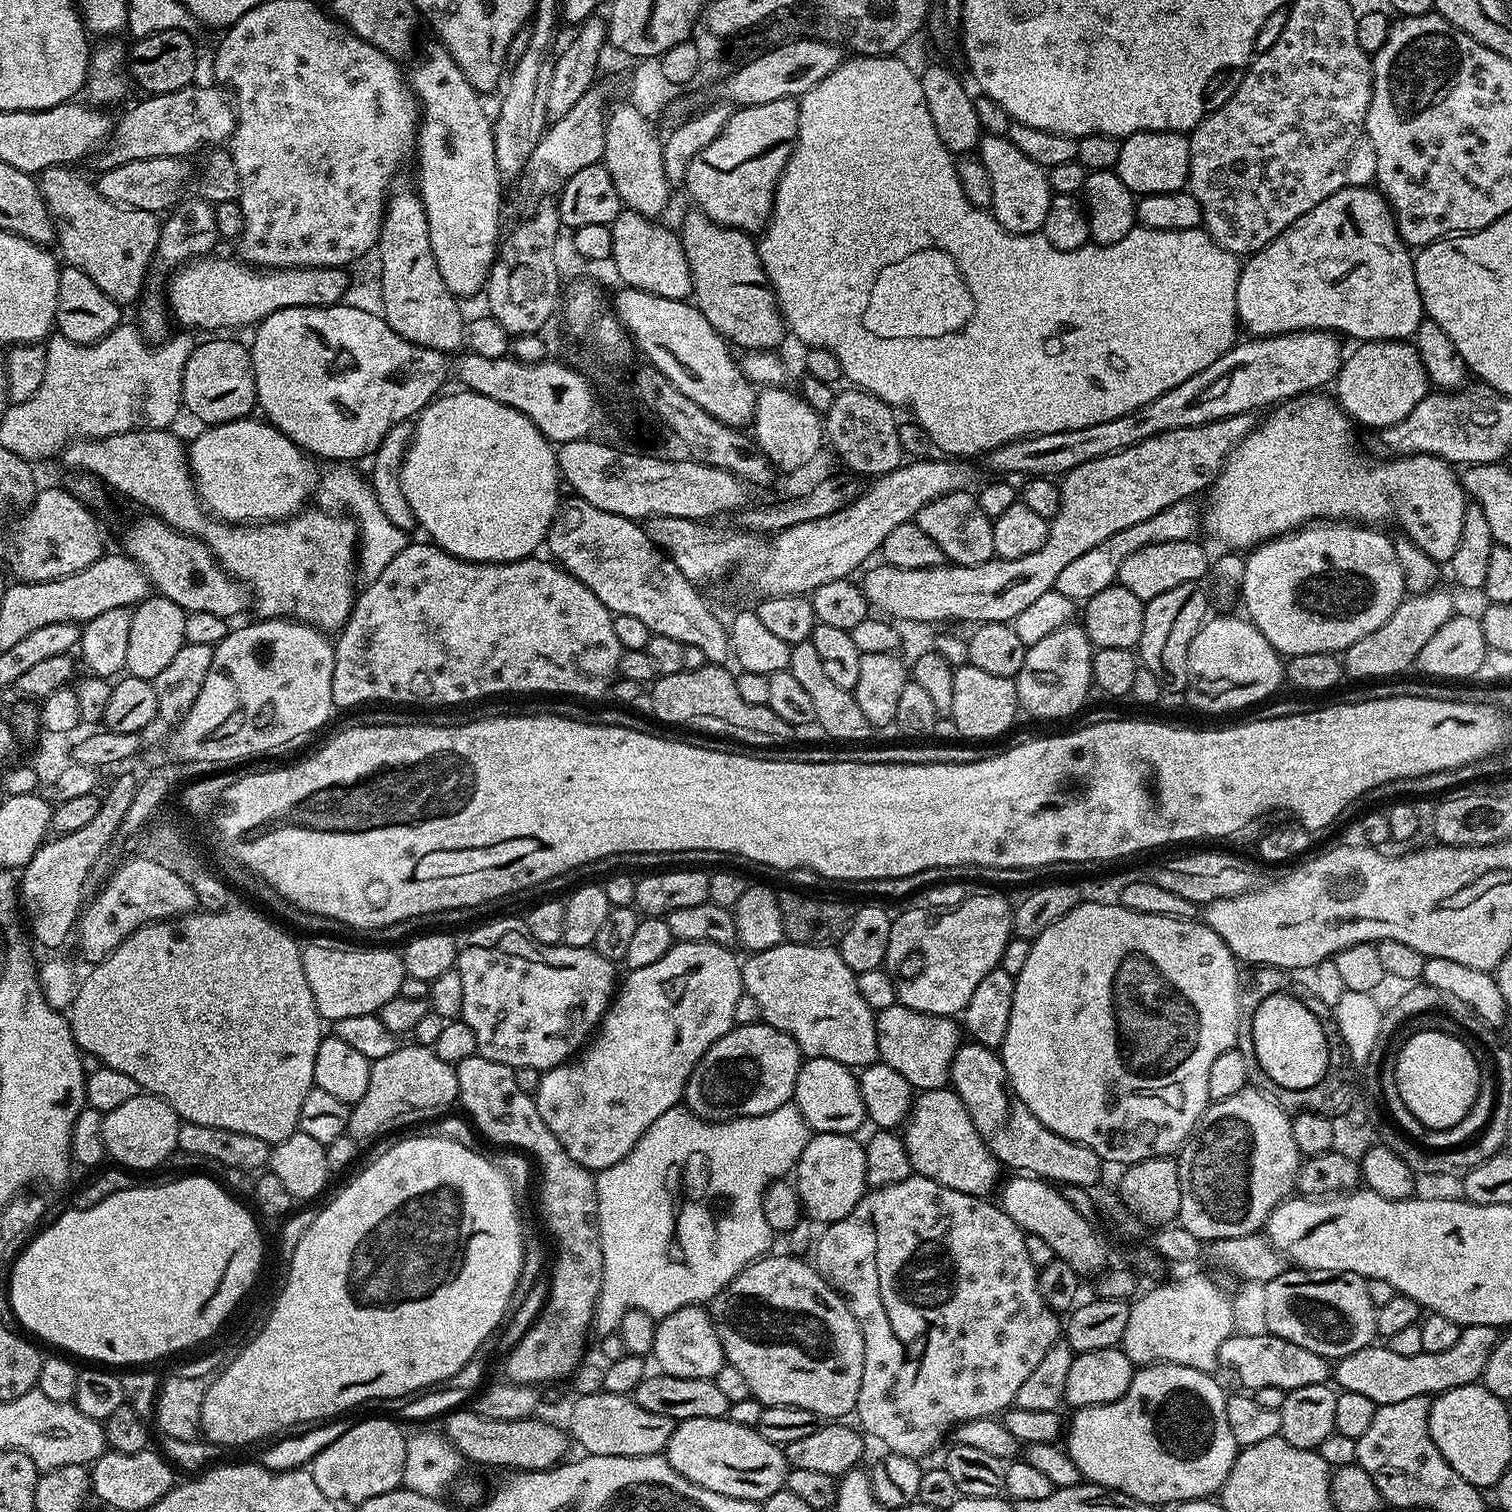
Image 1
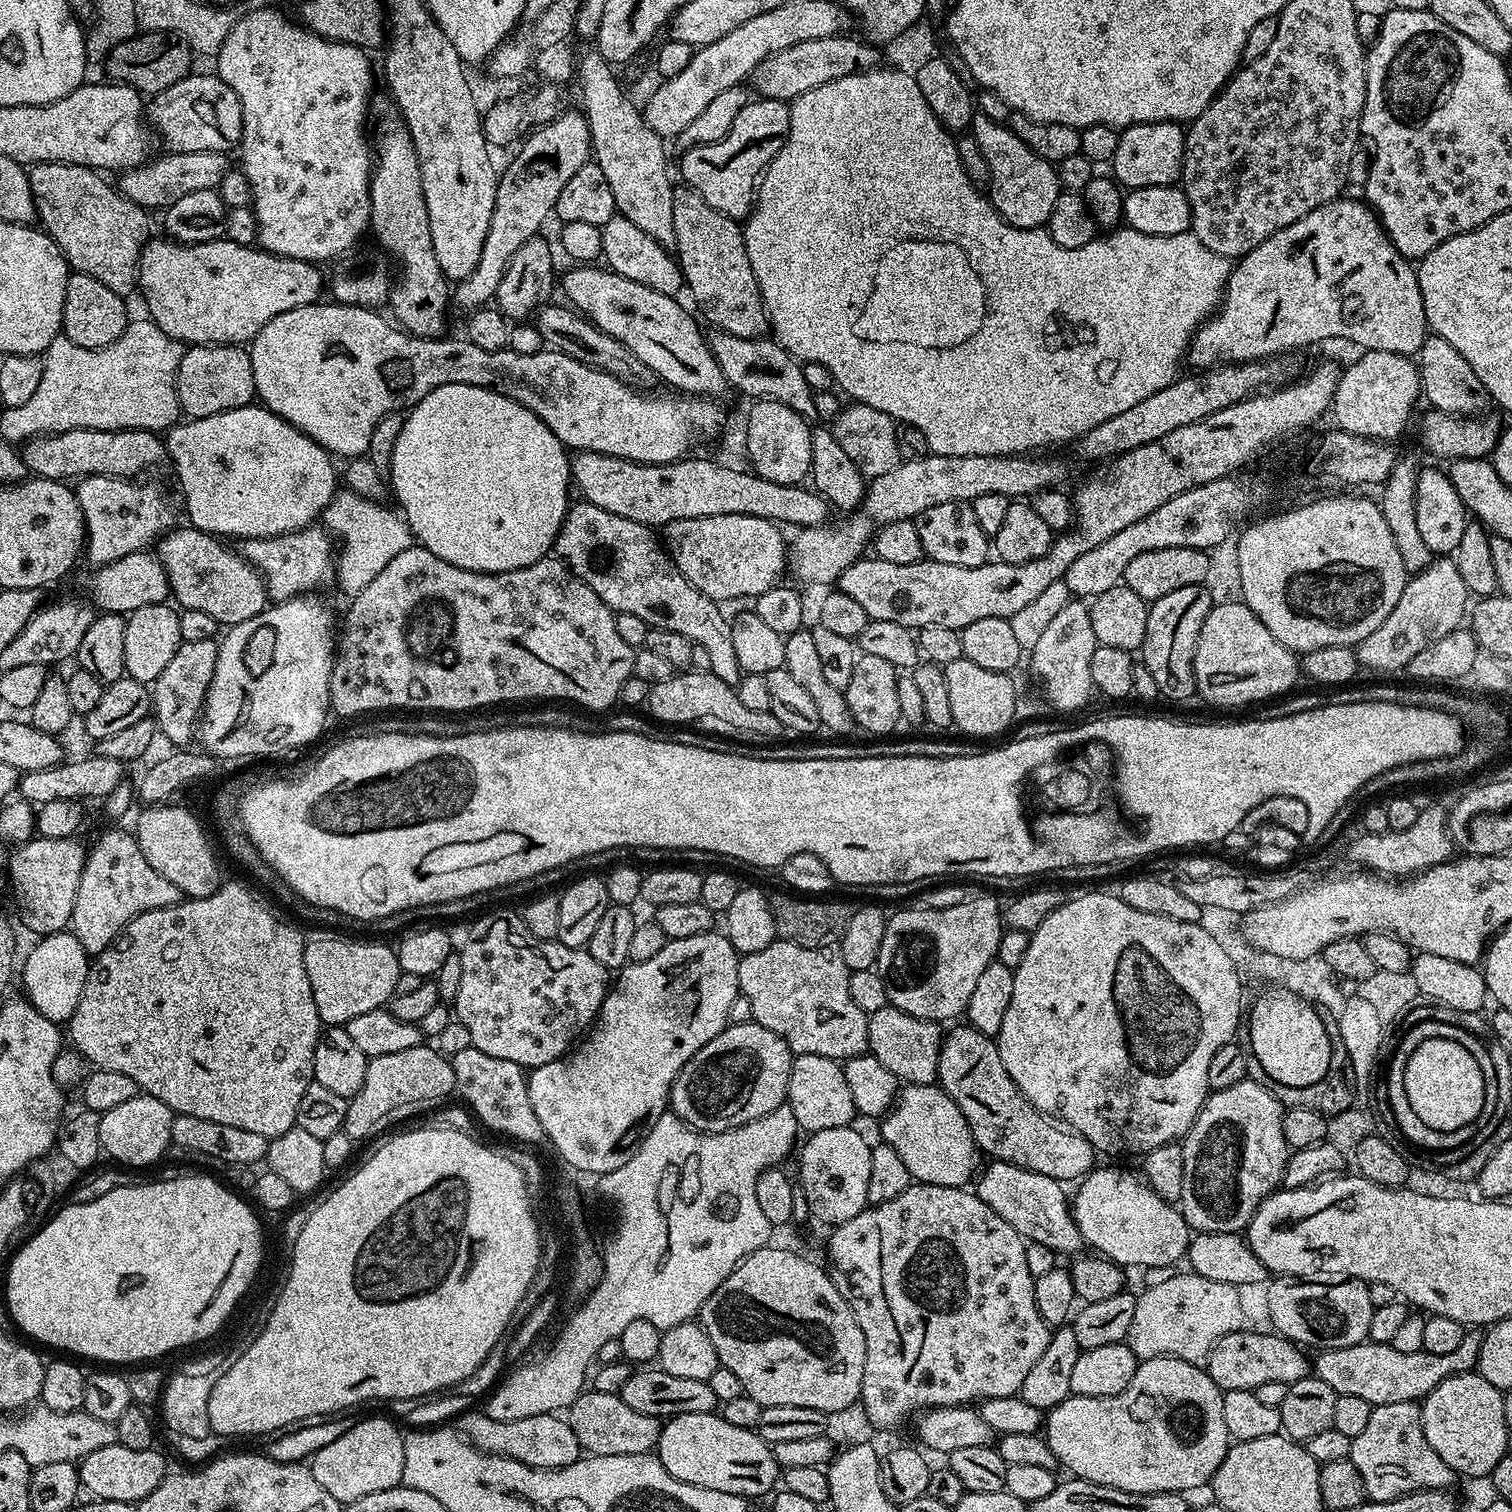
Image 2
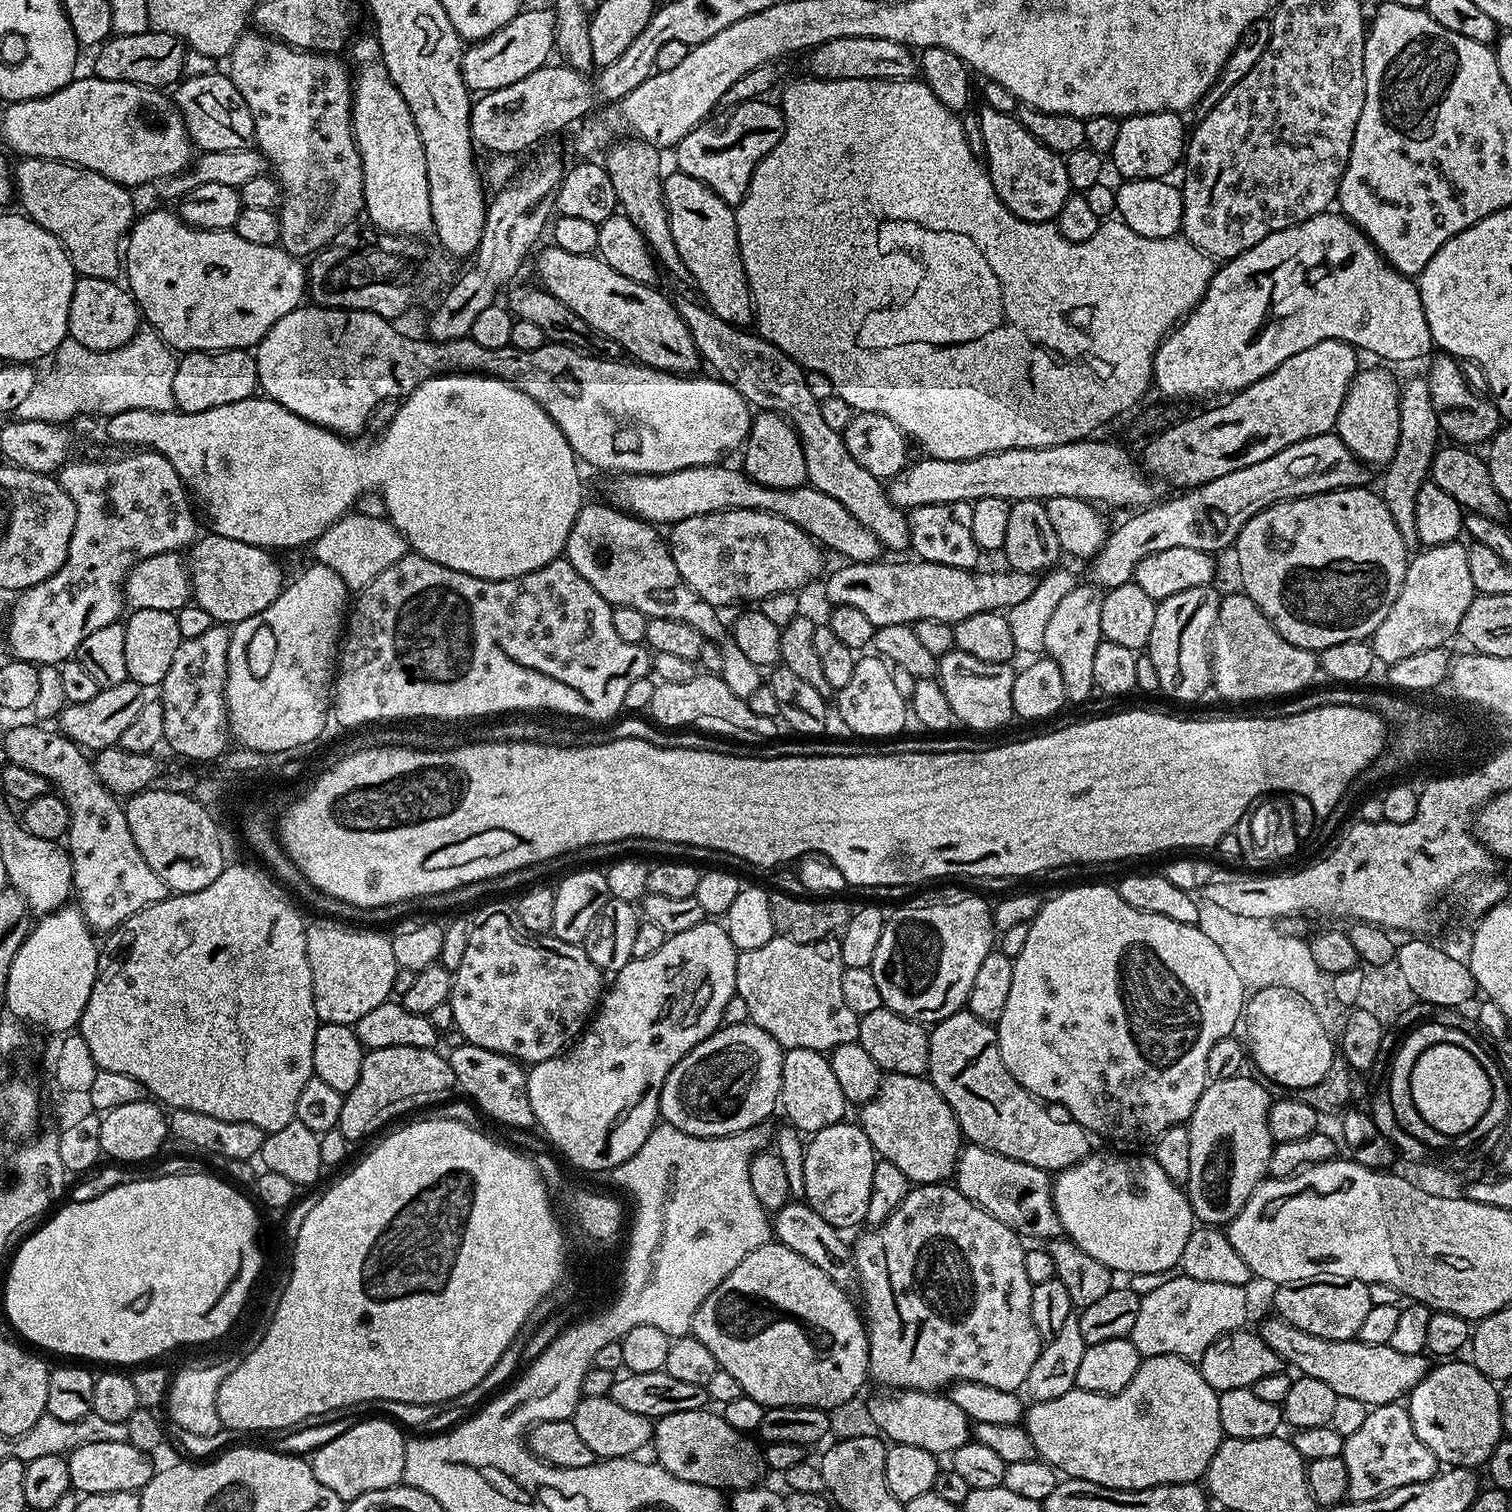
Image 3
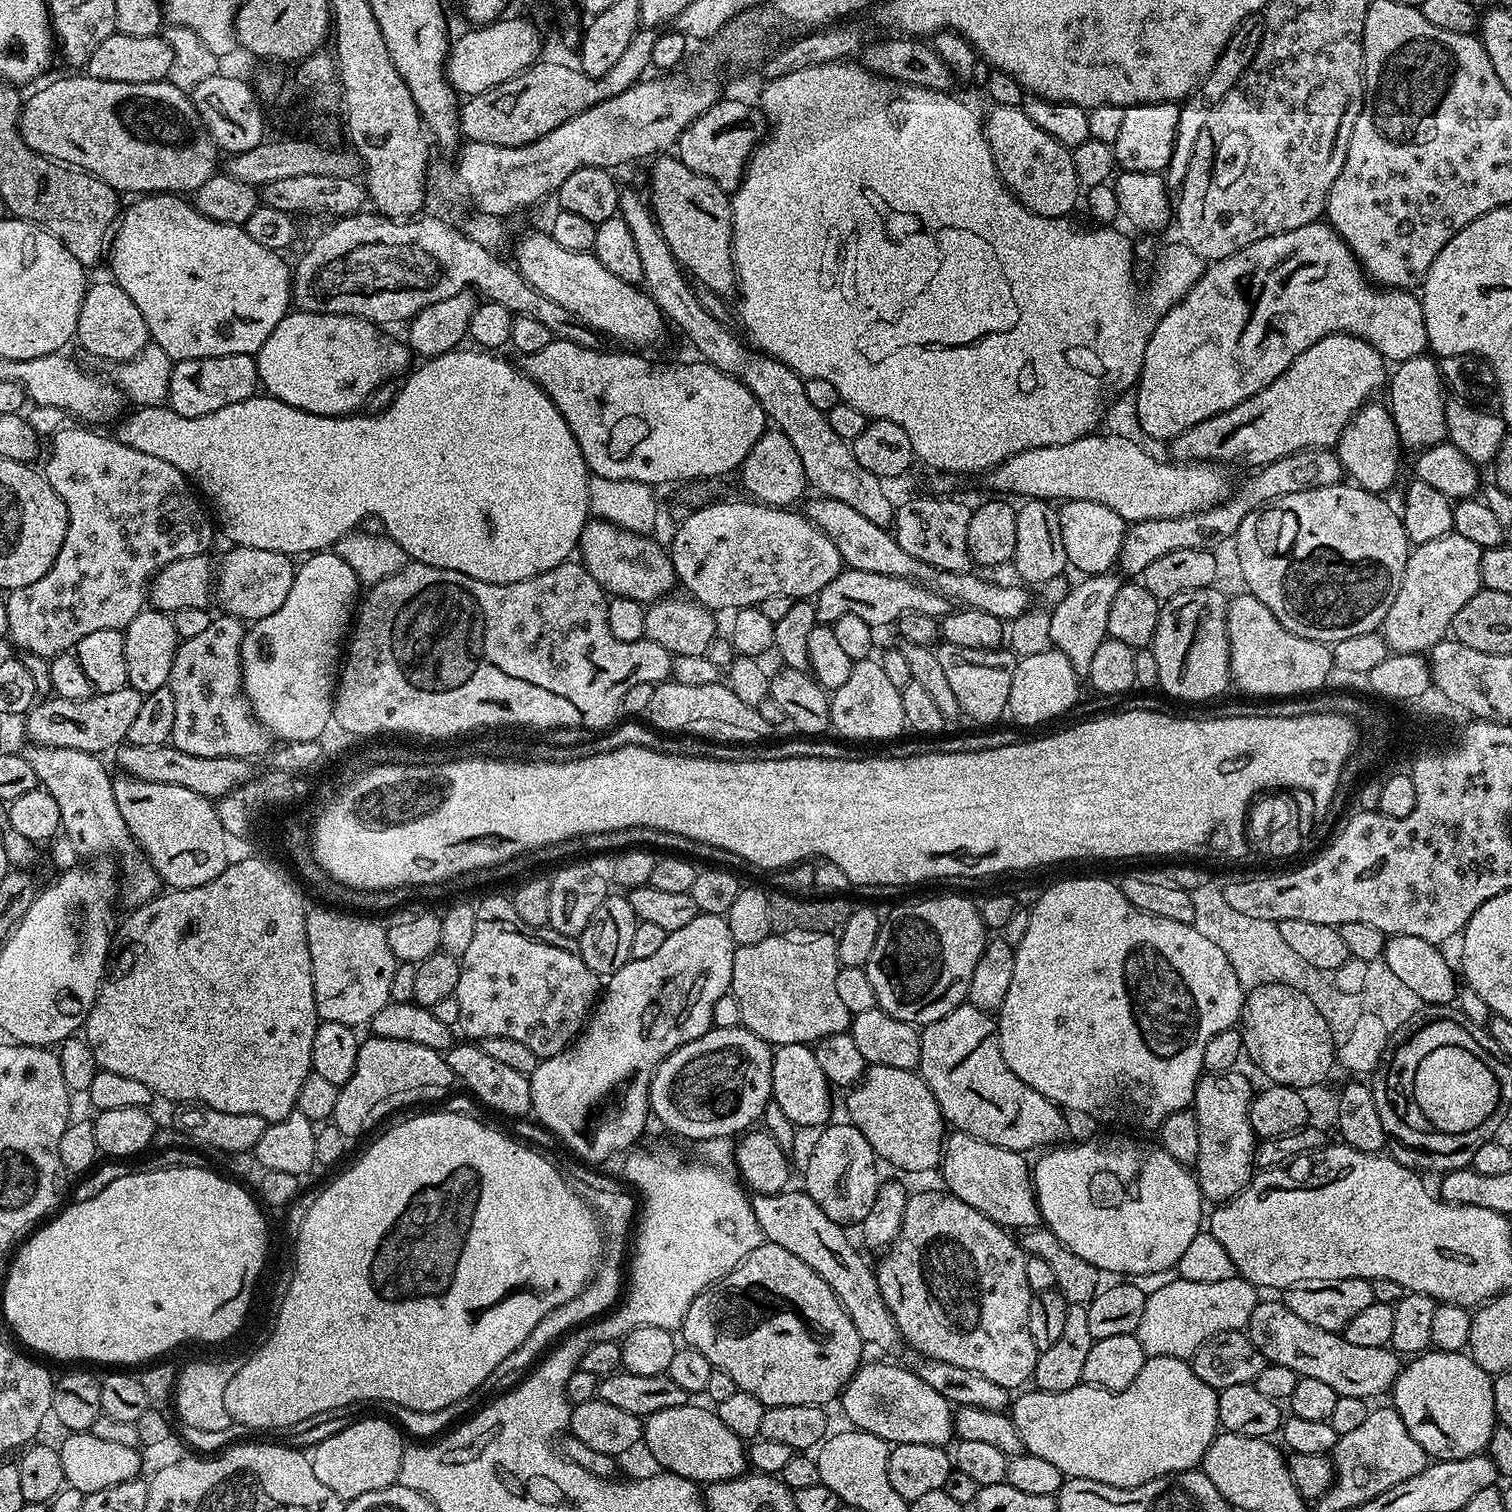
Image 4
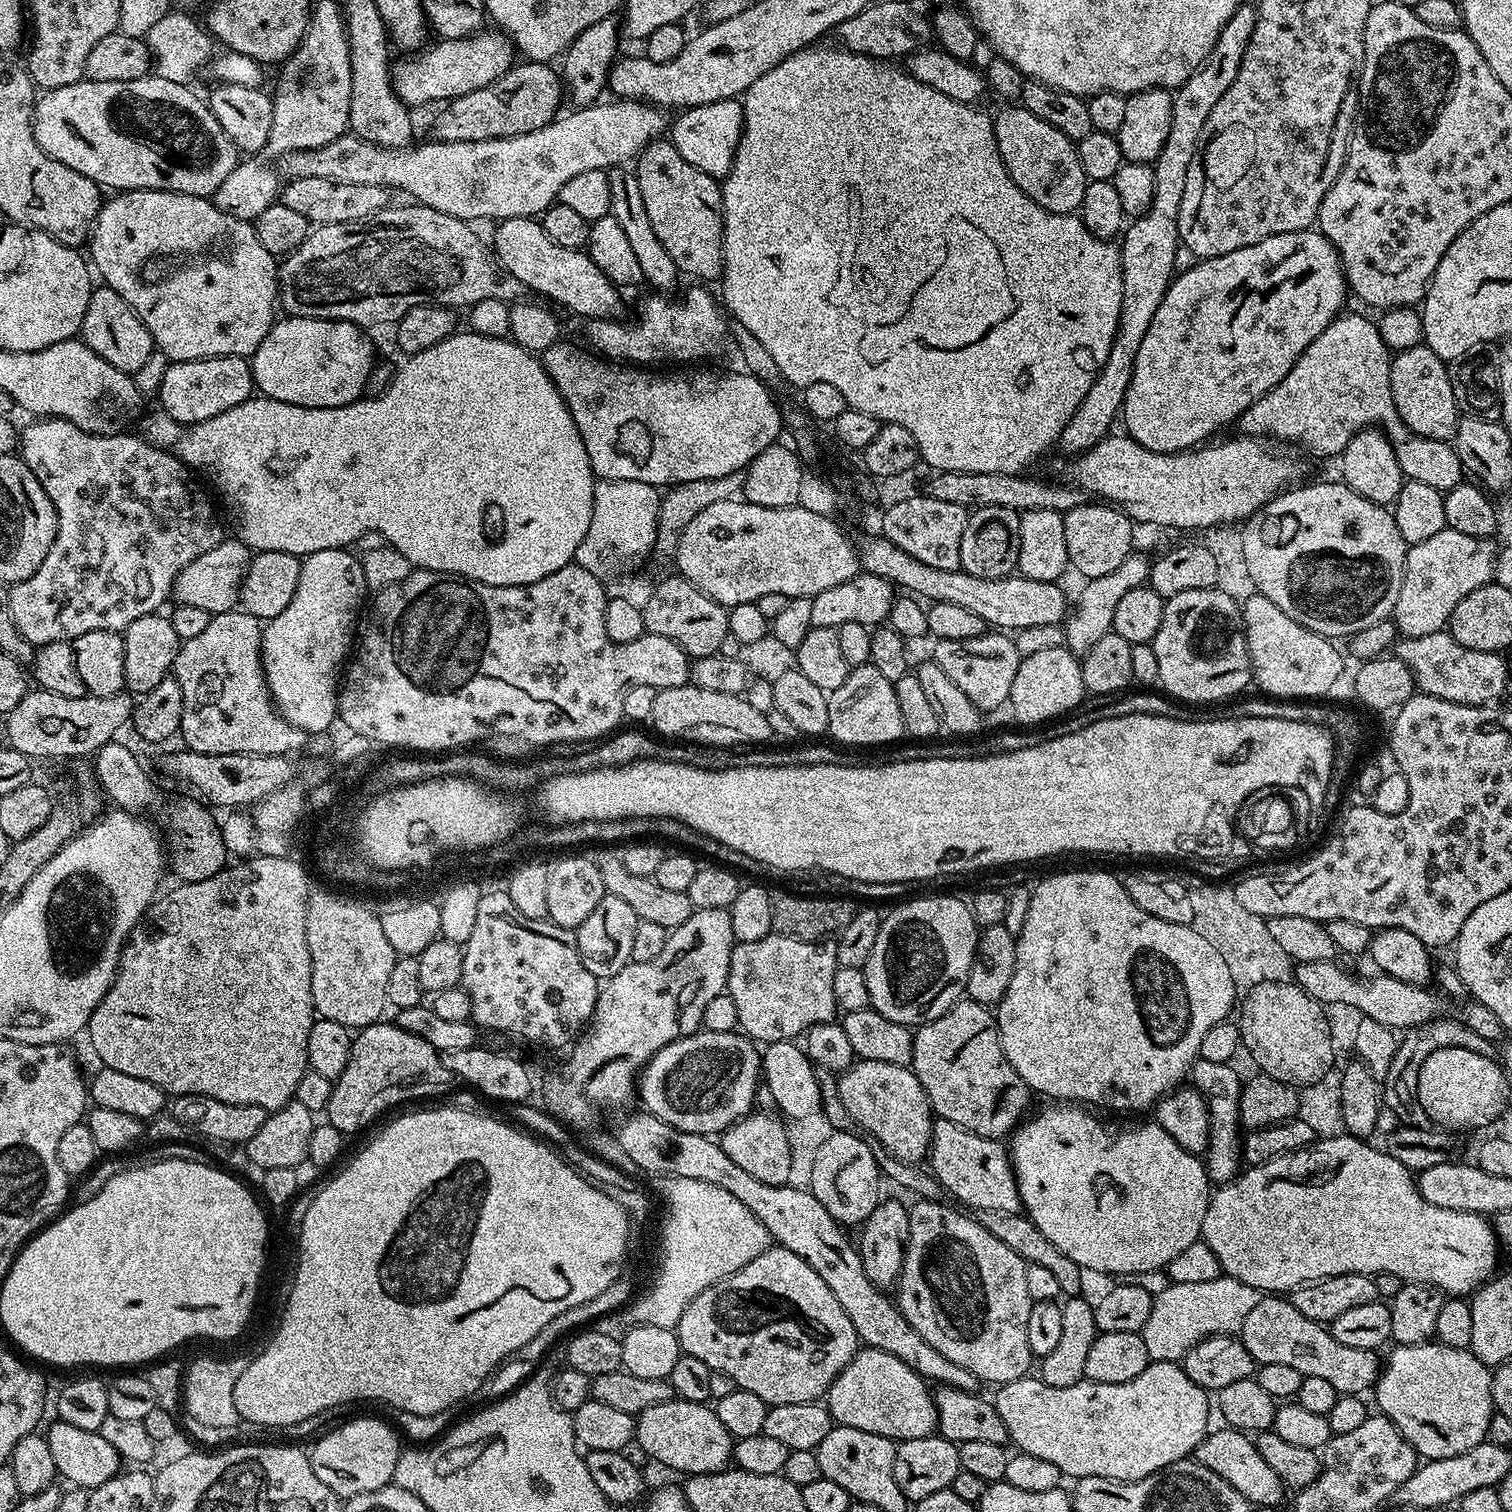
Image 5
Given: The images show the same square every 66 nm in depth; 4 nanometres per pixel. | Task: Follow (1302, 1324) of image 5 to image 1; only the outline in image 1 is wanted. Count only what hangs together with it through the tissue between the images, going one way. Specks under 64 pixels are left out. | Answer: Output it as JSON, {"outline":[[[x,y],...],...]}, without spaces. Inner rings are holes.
{"outline":[[[1469,1324],[1461,1327],[1458,1342],[1454,1342],[1450,1350],[1442,1350],[1438,1354],[1394,1354],[1394,1350],[1386,1346],[1354,1350],[1354,1354],[1346,1354],[1335,1361],[1334,1384],[1337,1389],[1350,1394],[1363,1394],[1377,1406],[1406,1402],[1406,1398],[1419,1396],[1435,1398],[1451,1388],[1477,1383],[1484,1375],[1484,1367],[1497,1339],[1498,1332],[1493,1325]]]}

